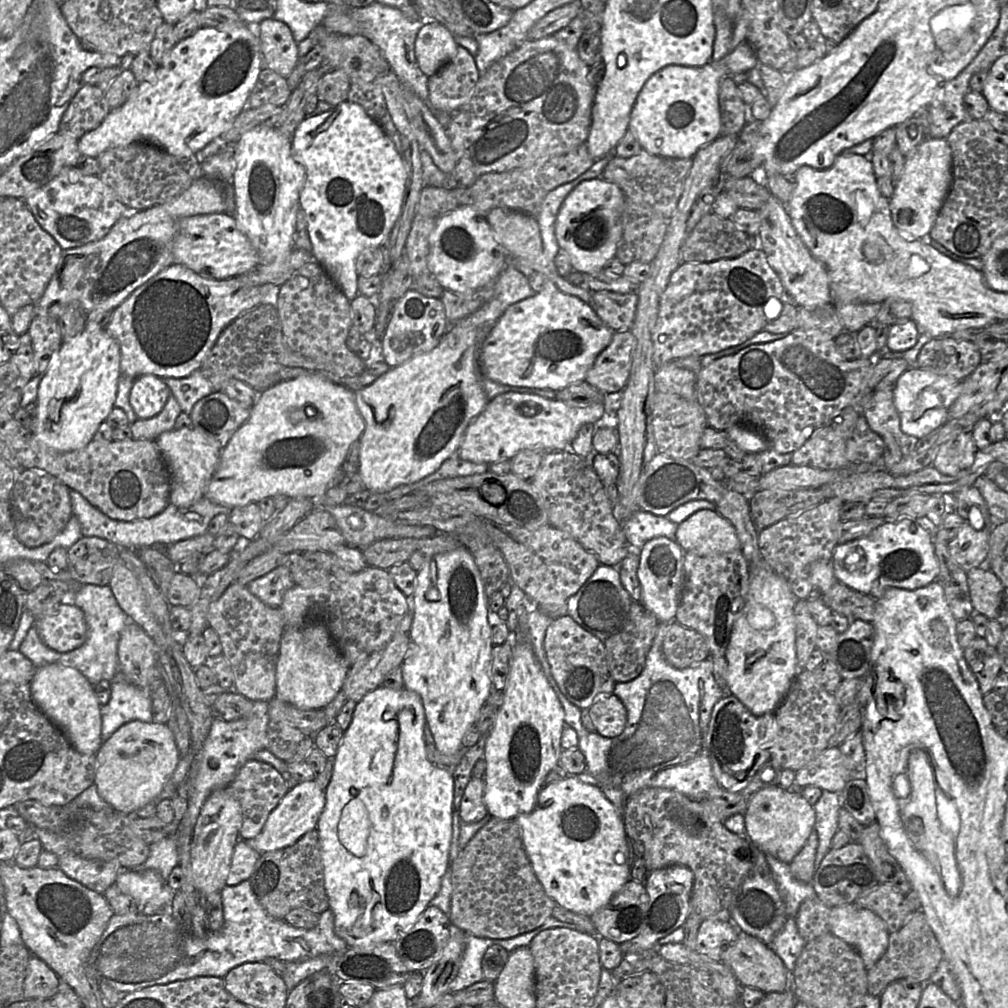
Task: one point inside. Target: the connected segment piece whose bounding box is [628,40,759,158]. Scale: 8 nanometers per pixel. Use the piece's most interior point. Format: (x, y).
(676, 112)

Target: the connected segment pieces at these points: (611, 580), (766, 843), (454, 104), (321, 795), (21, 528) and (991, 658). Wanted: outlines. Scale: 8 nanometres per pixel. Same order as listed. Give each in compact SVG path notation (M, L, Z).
M600 564L579 591L567 601L567 614L602 642L622 630L633 600L623 587L618 567Z
M770 786L758 791L744 812L745 837L765 854L789 864L814 831L813 806L799 793Z
M458 45L455 57L429 76L429 101L432 108L453 113L470 99L479 78L474 56Z
M315 780L301 782L293 788L290 788L276 808L269 814L261 833L253 840L246 841L251 842L254 849L260 854L291 846L307 832L317 827L317 823L325 807L325 803L325 790L321 789Z
M42 469L17 470L9 498L16 538L28 548L37 548L59 535L73 514L69 492L65 484Z
M976 636L963 652L982 695L991 692L994 681L1001 672L1001 661L996 647L990 646L984 637Z

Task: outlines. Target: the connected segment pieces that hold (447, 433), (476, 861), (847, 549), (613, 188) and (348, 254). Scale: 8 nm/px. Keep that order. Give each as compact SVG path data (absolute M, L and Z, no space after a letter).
M455 327L444 334L436 347L426 353L421 353L397 367L390 368L370 385L362 387L355 392L355 404L364 420L364 431L359 439L359 466L357 473L360 475L366 490L386 492L400 485L410 484L421 480L433 473L449 457L456 455L457 448L468 424L485 408L488 403L482 384L482 374L479 369L479 349L474 332L466 327Z
M492 817L451 864L450 922L479 938L508 939L530 932L551 917L557 905L536 878L516 820Z
M911 518L884 523L866 537L838 544L832 564L838 581L876 599L889 588L916 590L925 587L936 581L940 572L932 535Z
M603 178L583 181L567 195L557 214L555 236L560 249L568 255L573 271L596 274L616 257L625 198L617 185Z
M344 101L319 115L306 116L292 136L292 150L305 168L299 206L306 216L311 253L348 300L358 294L356 259L368 247L380 247L400 216L406 188L406 168L394 142L357 103Z

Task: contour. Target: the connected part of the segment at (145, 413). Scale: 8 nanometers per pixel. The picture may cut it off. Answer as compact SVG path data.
M146 374L133 381L129 403L138 418L149 419L162 410L169 395L170 389L162 378Z

